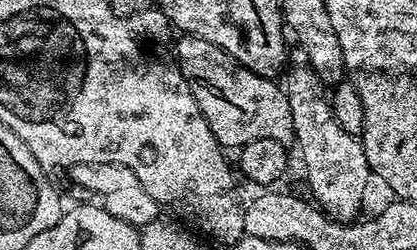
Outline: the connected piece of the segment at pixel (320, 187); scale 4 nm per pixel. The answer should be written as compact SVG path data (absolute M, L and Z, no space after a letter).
M295 46L290 49L281 84L293 114L295 139L298 147L303 147L303 168L311 187L310 199L333 220L354 221L363 208L365 186L372 176L362 139L347 133L345 126L337 122L328 89L313 70L303 48Z

